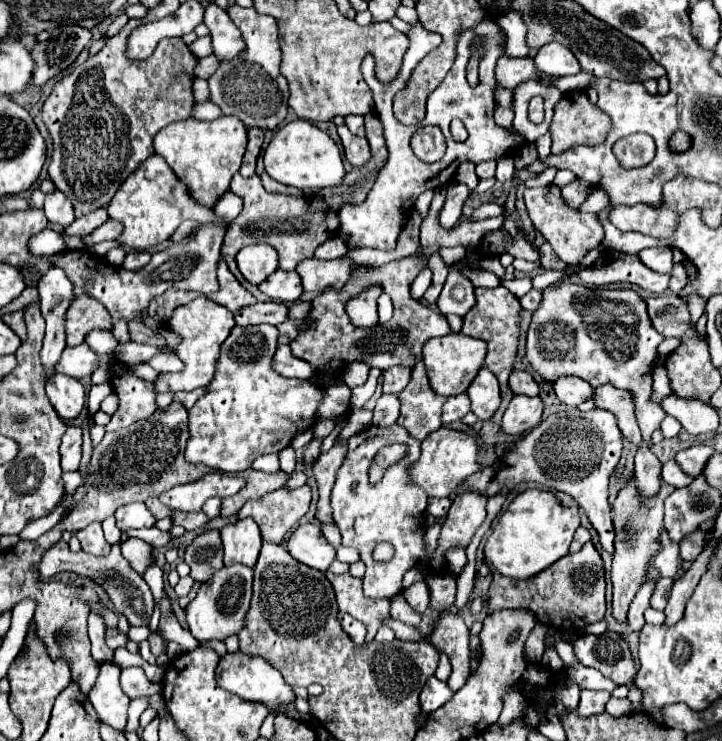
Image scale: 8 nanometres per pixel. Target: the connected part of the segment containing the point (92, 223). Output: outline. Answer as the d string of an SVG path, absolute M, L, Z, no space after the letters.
M101 207L101 209L97 209L97 211L93 211L93 213L89 213L89 215L85 215L85 217L75 219L75 221L73 221L65 231L67 231L67 235L85 237L85 235L89 235L91 231L95 231L97 227L101 227L107 219L109 219L109 217L107 217L107 209L105 209L105 207Z

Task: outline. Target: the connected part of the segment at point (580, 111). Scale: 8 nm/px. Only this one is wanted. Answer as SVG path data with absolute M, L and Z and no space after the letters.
M565 93L555 107L551 133L551 153L561 153L577 143L599 145L607 139L609 117L599 113L585 93Z

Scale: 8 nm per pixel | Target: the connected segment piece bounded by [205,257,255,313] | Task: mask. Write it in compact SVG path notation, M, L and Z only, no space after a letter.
M223 257L219 259L219 265L217 265L217 281L219 281L219 291L205 295L209 301L219 303L219 305L231 309L233 313L237 313L241 307L255 303L255 297L227 269L227 263Z

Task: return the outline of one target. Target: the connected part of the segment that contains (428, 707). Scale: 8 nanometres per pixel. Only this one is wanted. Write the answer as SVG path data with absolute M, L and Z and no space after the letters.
M429 677L429 681L425 683L425 687L421 689L419 695L419 705L423 713L433 713L437 711L441 705L445 705L445 701L449 701L449 695L453 695L453 691L447 687L447 683Z

